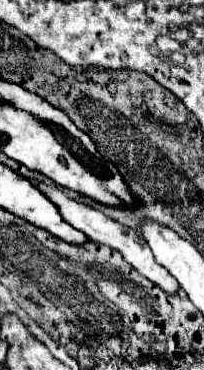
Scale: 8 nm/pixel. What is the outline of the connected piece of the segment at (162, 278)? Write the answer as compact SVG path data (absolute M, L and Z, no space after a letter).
M31 180L31 182L33 182L41 192L45 192L45 196L51 198L51 202L55 202L55 206L57 206L59 212L61 212L61 216L63 216L71 226L75 226L77 230L81 230L91 242L107 244L107 246L111 246L113 250L117 250L117 252L119 252L119 254L121 254L121 256L123 256L123 258L125 258L141 276L145 276L147 280L151 280L153 284L157 284L163 292L167 292L167 294L171 294L171 296L175 296L175 294L179 292L177 280L175 280L163 266L159 266L159 264L155 262L149 244L141 238L139 232L135 232L133 228L127 228L127 226L123 226L123 224L119 224L119 222L107 218L103 212L99 212L99 210L95 210L95 208L87 206L87 204L81 204L81 202L69 198L69 196L67 196L63 190L59 190L59 188L47 186L47 184L39 182L39 180Z

